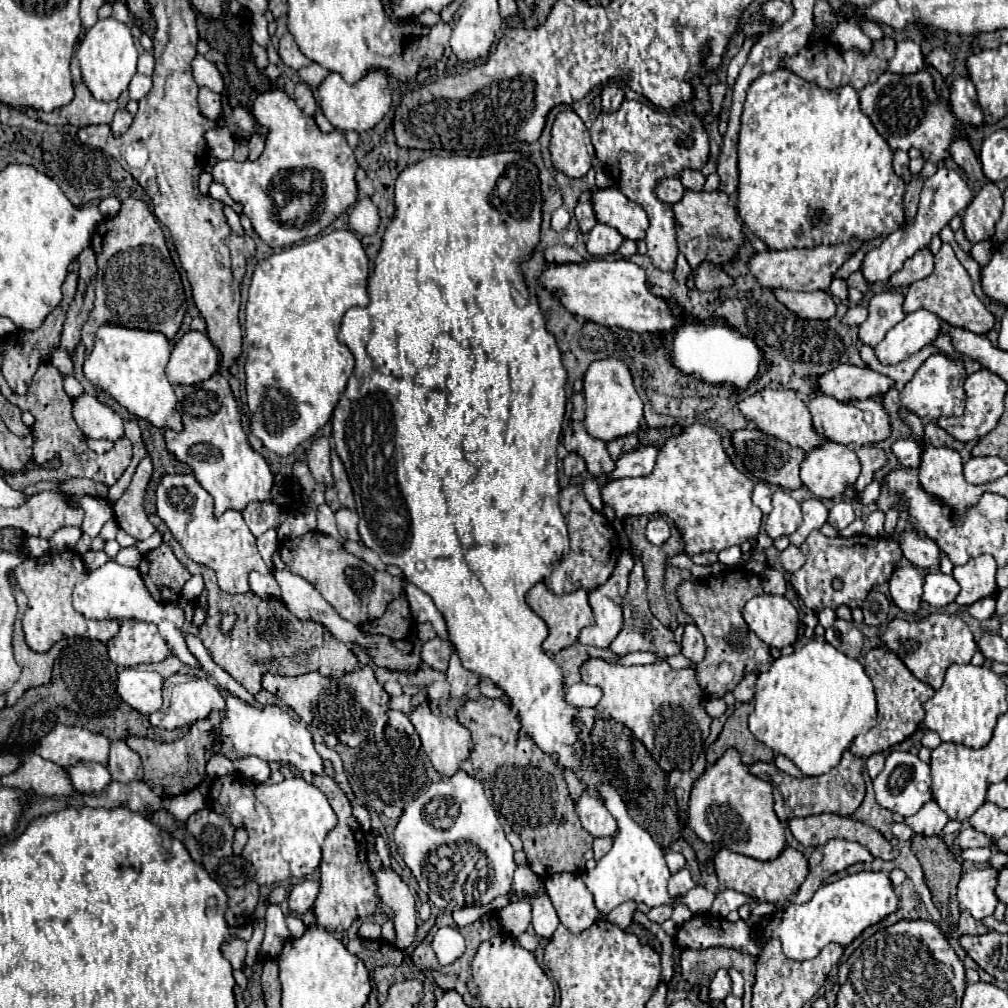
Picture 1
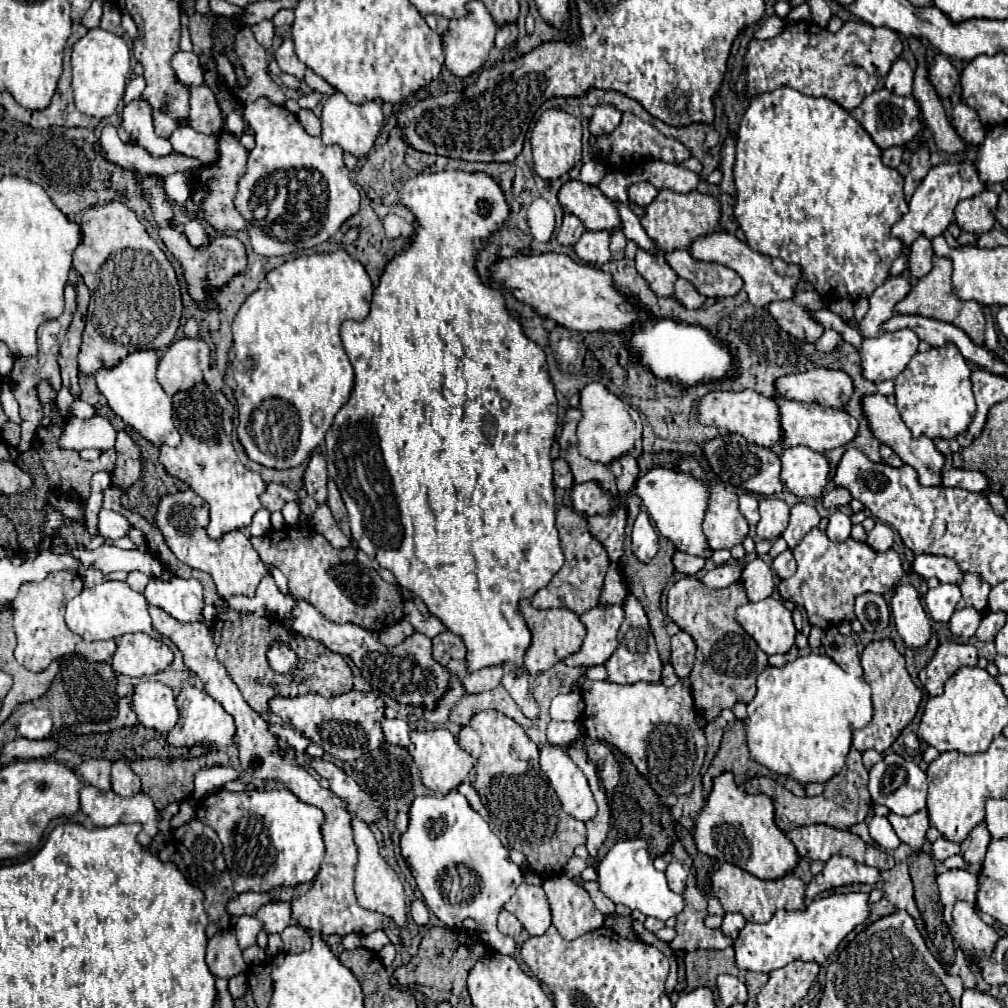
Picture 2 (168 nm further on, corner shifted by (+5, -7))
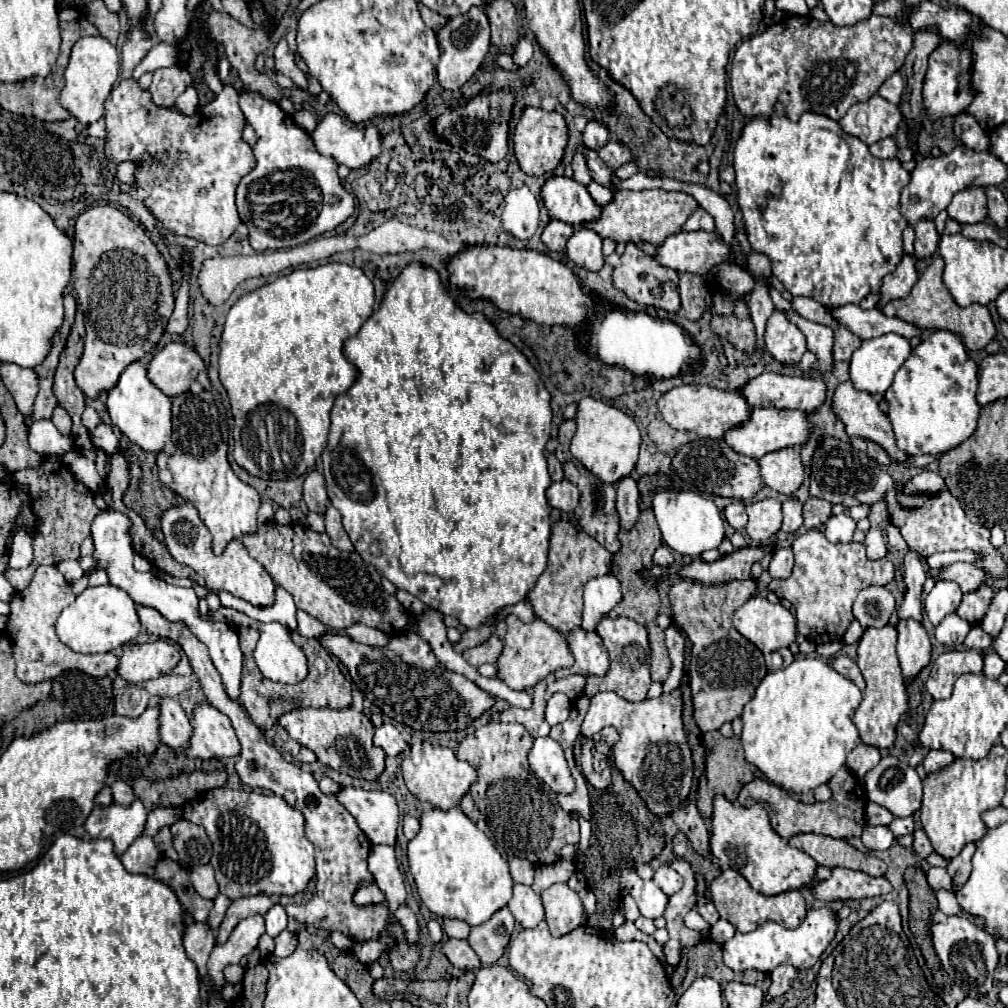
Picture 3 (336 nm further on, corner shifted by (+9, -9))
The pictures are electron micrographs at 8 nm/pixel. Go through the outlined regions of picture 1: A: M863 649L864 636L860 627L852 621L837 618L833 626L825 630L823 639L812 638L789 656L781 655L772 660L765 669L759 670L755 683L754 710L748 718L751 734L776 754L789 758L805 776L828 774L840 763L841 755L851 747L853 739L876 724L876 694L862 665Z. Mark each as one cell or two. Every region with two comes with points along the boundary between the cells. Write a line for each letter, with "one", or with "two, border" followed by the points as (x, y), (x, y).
A: two, border (822, 639), (825, 639), (846, 655), (860, 659)

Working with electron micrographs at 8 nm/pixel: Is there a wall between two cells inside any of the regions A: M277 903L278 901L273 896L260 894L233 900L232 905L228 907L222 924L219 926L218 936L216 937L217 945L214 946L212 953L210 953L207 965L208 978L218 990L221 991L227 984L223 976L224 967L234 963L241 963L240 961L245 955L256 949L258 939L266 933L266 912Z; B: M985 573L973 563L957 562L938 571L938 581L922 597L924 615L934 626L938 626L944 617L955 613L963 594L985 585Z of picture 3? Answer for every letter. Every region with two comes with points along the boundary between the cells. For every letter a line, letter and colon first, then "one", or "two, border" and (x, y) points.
A: two, border (264, 916), (257, 913), (245, 916), (233, 927), (227, 939), (217, 945)
B: two, border (938, 581), (951, 580), (963, 593)

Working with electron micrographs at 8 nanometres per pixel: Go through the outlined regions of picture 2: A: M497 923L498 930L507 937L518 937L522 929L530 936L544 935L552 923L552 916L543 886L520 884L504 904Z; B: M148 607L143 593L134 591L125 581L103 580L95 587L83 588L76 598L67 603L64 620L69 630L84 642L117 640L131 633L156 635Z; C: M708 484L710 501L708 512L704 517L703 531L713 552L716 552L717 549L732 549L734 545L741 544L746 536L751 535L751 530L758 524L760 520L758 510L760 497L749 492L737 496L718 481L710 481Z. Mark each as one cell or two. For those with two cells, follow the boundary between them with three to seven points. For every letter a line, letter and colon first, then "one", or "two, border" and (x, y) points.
A: two, border (503, 910), (511, 912), (523, 928)
B: one
C: two, border (739, 496), (739, 512), (751, 529)

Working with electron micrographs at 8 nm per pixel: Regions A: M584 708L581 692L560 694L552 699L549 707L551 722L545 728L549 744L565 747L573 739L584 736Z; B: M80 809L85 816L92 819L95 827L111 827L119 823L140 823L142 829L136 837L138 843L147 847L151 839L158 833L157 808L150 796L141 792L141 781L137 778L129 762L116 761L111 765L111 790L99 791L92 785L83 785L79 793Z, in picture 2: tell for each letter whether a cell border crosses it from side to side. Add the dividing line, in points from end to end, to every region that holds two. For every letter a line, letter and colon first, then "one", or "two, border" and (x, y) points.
A: two, border (581, 719), (570, 721), (551, 720)
B: two, border (111, 790), (121, 796), (130, 796), (141, 792)

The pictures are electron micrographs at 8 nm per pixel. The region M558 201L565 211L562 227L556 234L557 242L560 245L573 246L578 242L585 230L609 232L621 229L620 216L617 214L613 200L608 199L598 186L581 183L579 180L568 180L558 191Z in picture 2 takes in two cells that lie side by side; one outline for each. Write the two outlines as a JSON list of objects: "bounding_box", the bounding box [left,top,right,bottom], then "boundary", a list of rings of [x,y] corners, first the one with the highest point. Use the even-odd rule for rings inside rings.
[{"bounding_box":[557,180,621,232],"boundary":[[[568,180],[560,187],[557,196],[565,213],[576,215],[585,230],[611,232],[621,229],[620,216],[613,200],[608,199],[598,186]]]},{"bounding_box":[556,213,585,246],"boundary":[[[565,213],[563,219],[562,227],[556,234],[557,242],[560,245],[573,246],[582,237],[585,231],[584,224],[572,213]]]}]

